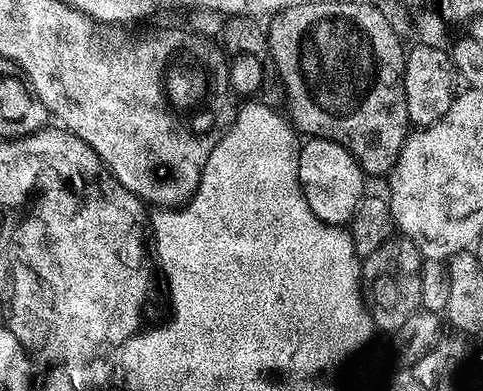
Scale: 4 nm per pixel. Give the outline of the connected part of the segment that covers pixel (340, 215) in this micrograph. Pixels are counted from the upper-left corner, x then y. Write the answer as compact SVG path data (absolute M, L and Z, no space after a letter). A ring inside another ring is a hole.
M317 138L307 139L298 149L298 181L308 206L312 206L312 214L339 226L349 225L368 183L361 164L352 153L336 142Z

